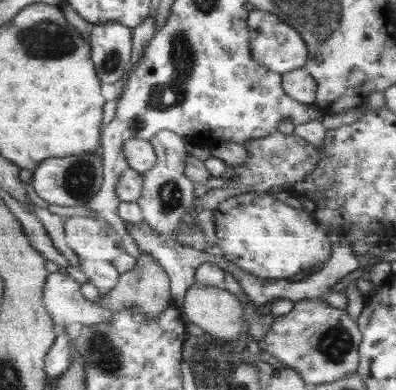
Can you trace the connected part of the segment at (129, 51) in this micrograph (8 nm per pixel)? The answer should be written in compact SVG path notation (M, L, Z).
M119 22L93 25L89 44L101 84L115 84L126 75L133 56L133 28Z

